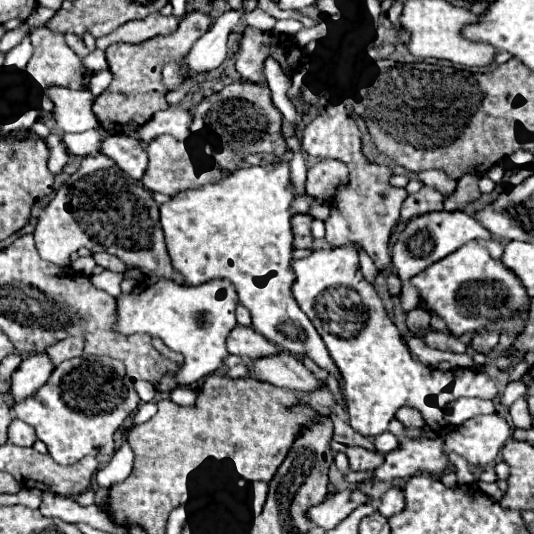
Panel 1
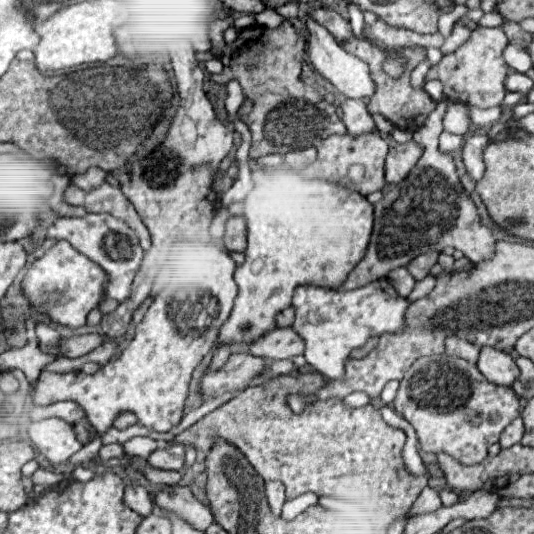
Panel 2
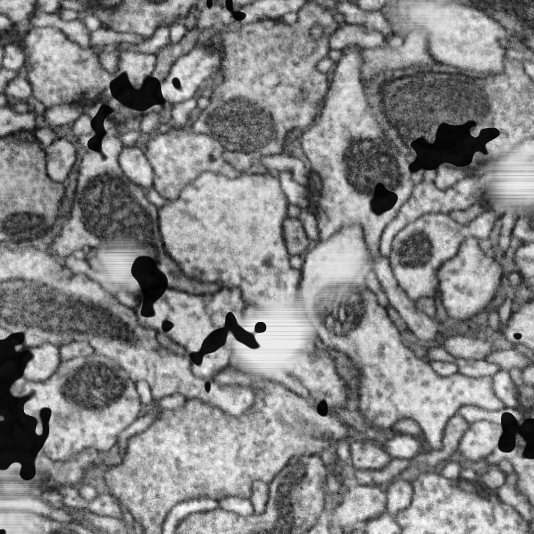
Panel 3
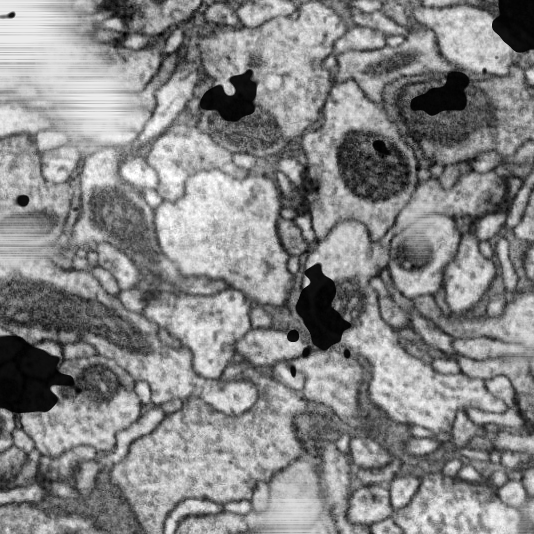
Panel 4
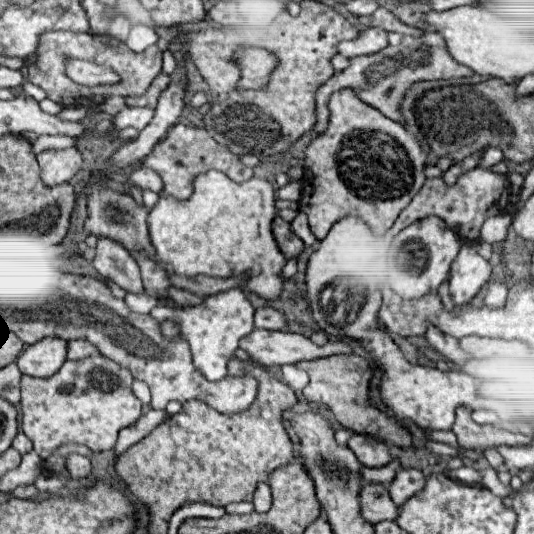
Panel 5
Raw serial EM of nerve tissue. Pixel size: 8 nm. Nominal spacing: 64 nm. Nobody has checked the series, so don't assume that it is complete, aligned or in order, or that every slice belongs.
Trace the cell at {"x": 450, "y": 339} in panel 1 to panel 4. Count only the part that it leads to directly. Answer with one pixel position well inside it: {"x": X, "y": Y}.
{"x": 483, "y": 348}

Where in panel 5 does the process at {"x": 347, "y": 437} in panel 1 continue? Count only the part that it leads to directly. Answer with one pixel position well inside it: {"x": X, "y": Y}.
{"x": 198, "y": 455}

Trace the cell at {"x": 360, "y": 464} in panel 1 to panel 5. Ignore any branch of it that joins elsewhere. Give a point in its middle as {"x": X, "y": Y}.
{"x": 371, "y": 453}

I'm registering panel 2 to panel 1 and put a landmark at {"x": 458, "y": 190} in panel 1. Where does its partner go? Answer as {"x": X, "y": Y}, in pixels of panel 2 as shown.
{"x": 75, "y": 190}

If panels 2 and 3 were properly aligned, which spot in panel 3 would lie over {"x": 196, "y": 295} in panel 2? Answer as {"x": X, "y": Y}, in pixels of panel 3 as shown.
{"x": 337, "y": 295}

